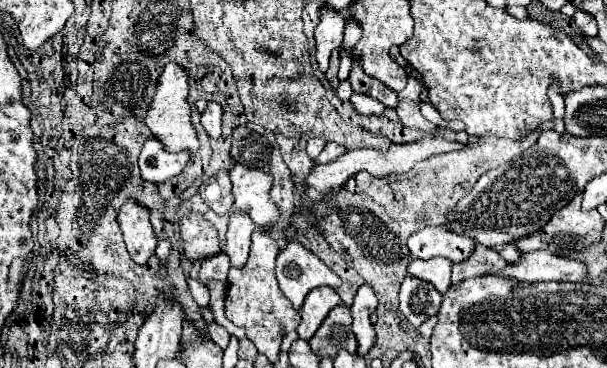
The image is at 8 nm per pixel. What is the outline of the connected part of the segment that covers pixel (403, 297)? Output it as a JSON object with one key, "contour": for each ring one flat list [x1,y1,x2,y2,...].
{"contour":[[411,275,403,279,399,291,399,309,413,327,419,327,425,319,437,315,441,301,443,295,433,287,433,283,413,279]]}

